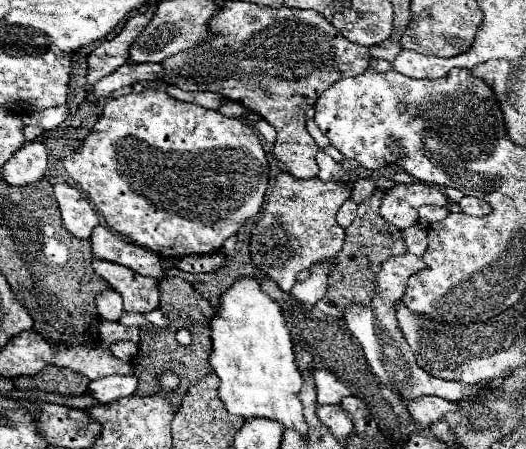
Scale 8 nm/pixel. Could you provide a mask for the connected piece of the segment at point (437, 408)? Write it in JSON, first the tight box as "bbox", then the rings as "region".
{"bbox":[405,397,459,425],"region":[[[419,397],[415,401],[405,401],[409,407],[409,413],[419,421],[421,425],[431,425],[441,421],[447,413],[459,411],[459,403],[451,403],[439,397]]]}

